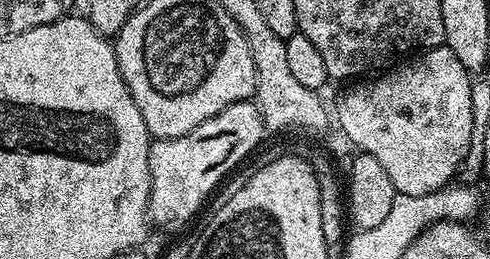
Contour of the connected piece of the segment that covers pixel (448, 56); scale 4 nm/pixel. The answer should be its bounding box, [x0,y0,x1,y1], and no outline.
[336,44,474,196]

